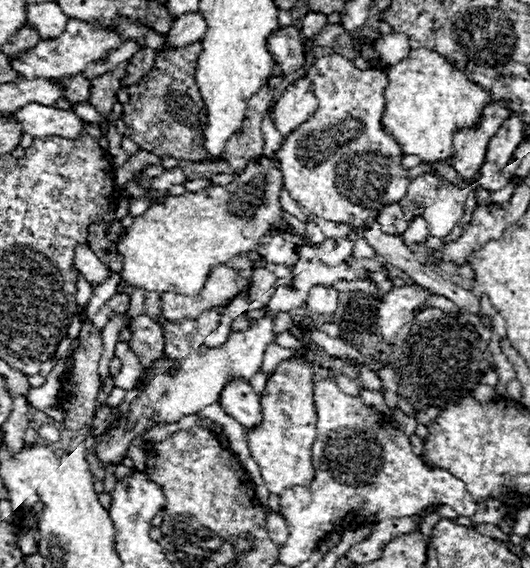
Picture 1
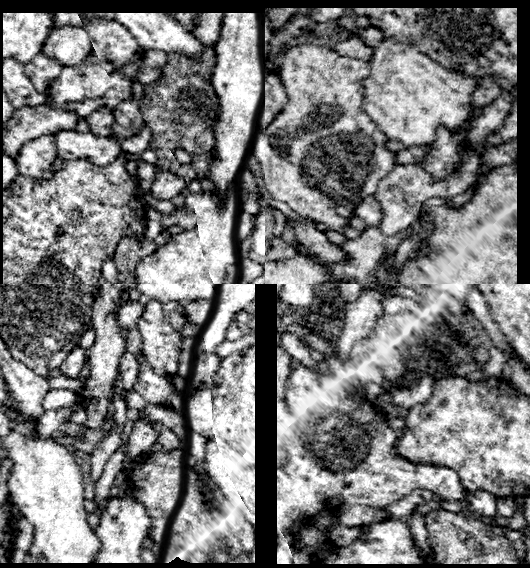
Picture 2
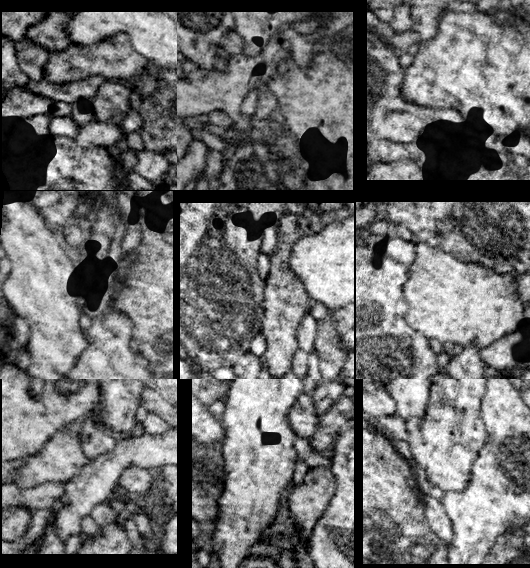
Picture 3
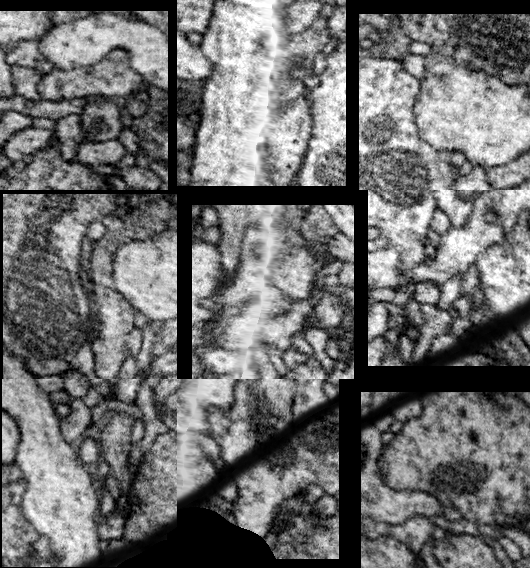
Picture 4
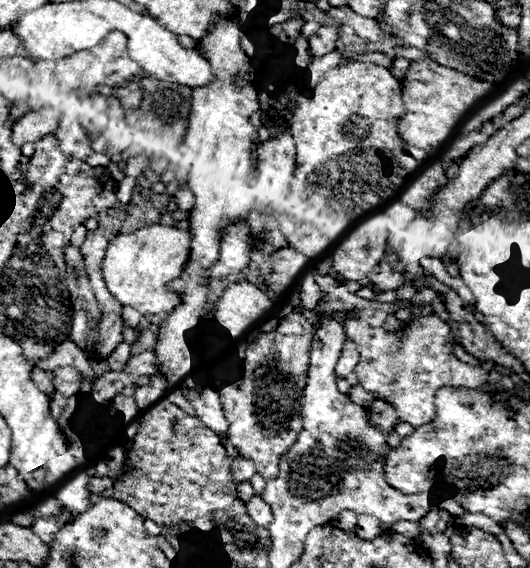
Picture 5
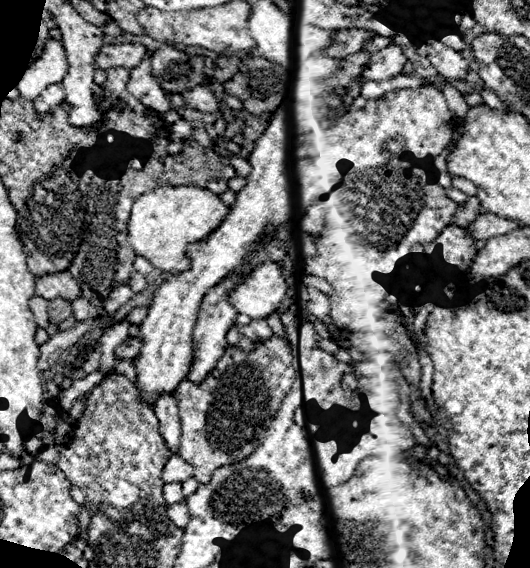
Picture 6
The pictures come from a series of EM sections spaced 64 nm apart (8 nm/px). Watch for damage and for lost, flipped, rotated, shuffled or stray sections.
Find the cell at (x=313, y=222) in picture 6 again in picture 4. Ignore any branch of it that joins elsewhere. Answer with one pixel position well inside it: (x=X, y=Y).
(x=316, y=228)

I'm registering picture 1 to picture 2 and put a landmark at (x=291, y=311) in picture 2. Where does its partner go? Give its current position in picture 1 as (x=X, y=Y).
(x=318, y=318)

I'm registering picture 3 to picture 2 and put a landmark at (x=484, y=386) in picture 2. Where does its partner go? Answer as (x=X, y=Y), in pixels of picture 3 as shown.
(x=494, y=21)

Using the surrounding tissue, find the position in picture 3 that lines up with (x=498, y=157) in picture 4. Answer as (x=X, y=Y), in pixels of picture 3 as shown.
(x=486, y=339)

